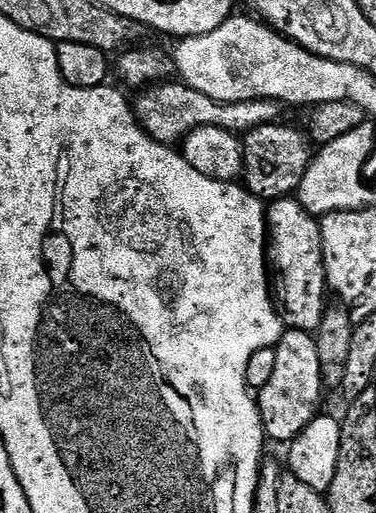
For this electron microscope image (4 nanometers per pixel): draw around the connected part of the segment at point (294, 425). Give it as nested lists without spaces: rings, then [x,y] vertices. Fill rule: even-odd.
[[[286,329],[274,350],[274,371],[267,384],[258,391],[256,403],[266,437],[287,444],[298,437],[320,413],[321,392],[324,392],[325,385],[317,340],[310,331]]]

